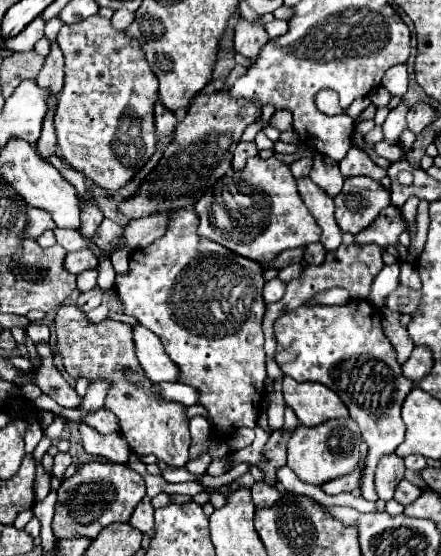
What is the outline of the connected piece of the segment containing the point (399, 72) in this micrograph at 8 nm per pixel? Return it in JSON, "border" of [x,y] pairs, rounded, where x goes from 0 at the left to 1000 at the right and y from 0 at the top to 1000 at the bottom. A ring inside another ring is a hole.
{"border":[[[914,113],[914,117],[887,121],[868,138],[868,153],[882,160],[887,171],[914,174],[918,164],[923,164],[923,153],[927,153],[927,146],[923,146],[923,117]]]}

